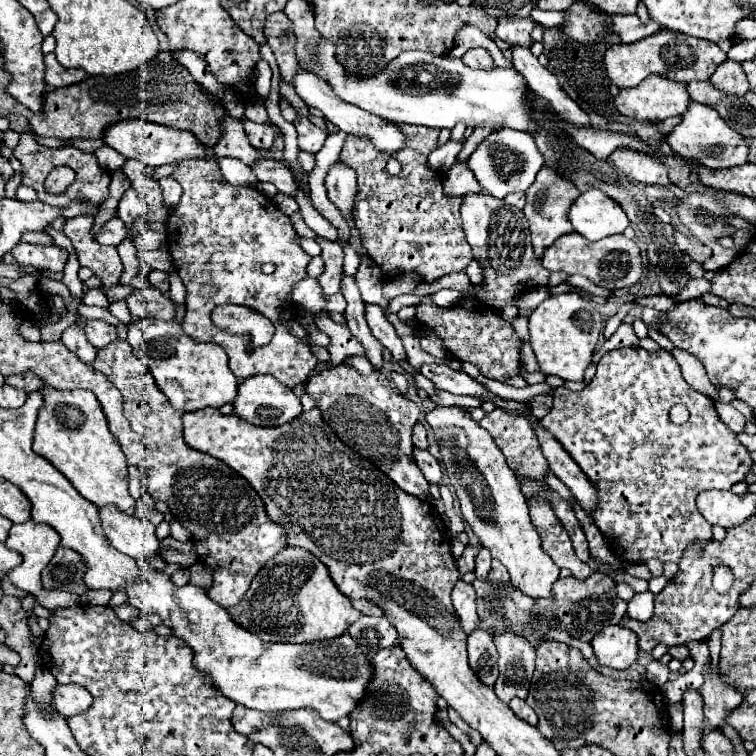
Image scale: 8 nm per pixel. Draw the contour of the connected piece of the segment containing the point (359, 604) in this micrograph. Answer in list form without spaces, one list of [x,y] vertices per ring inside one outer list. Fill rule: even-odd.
[[[356,599],[356,601],[352,601],[352,607],[358,609],[362,615],[376,615],[376,617],[382,617],[382,615],[384,615],[374,603],[370,603],[370,601],[366,601],[366,599]]]

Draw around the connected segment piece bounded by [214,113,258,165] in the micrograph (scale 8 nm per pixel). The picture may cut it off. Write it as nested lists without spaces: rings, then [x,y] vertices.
[[[230,113],[220,119],[220,139],[214,145],[214,153],[236,157],[246,165],[252,165],[252,161],[258,159],[244,131],[244,119],[234,119]]]

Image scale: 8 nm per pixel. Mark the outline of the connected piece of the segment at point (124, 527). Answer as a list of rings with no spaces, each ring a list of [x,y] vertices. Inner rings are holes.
[[[114,505],[102,507],[102,525],[108,541],[130,557],[158,557],[160,541],[156,537],[156,527],[138,517],[130,517],[118,511]]]

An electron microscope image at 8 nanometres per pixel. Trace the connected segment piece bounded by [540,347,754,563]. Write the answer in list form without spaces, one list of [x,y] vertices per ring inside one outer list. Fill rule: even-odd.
[[[642,347],[612,349],[600,359],[596,375],[588,387],[582,391],[558,387],[552,395],[554,407],[540,419],[540,423],[560,441],[586,477],[596,485],[600,505],[594,523],[622,561],[644,563],[656,557],[662,563],[678,563],[692,543],[704,545],[712,541],[712,525],[700,515],[696,495],[706,489],[730,489],[744,481],[754,461],[750,451],[738,441],[738,433],[718,417],[714,401],[684,381],[680,365],[672,353],[664,349],[646,351]],[[678,403],[686,405],[690,411],[690,419],[682,425],[674,425],[668,419],[668,411]]]

